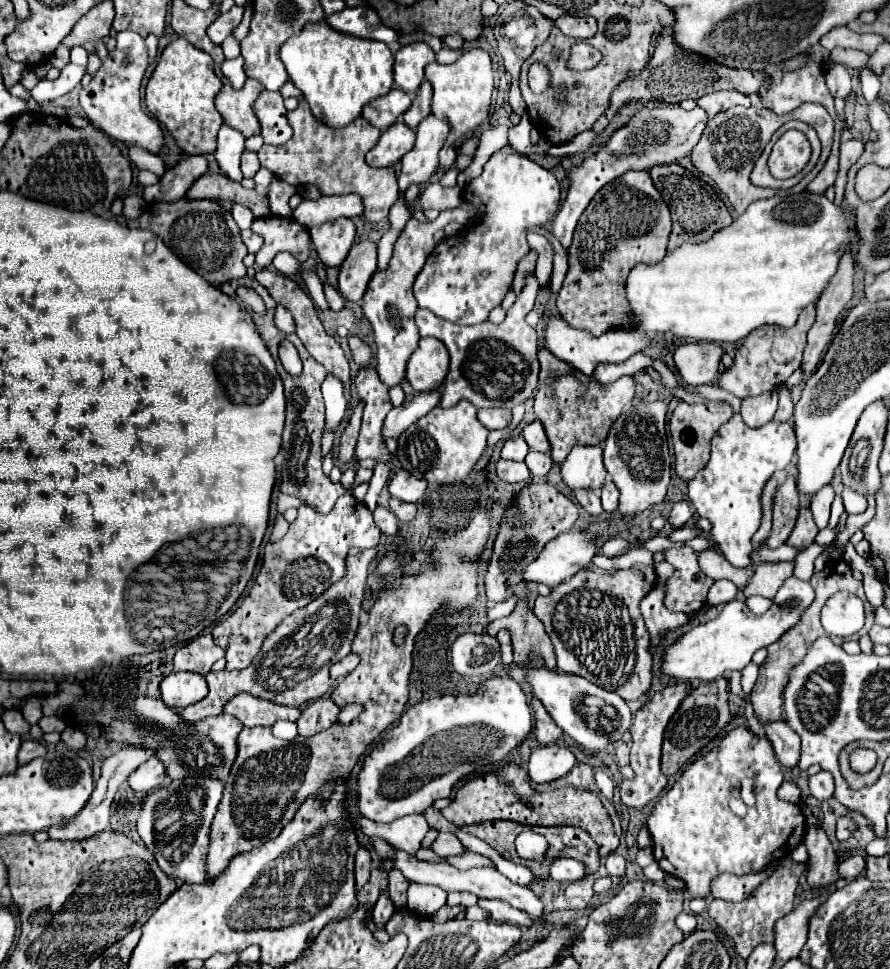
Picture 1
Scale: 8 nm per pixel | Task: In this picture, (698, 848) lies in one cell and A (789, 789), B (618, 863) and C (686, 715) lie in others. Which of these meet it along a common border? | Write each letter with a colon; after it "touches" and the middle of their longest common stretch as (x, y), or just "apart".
A: touches (784, 800)
B: apart
C: touches (688, 763)

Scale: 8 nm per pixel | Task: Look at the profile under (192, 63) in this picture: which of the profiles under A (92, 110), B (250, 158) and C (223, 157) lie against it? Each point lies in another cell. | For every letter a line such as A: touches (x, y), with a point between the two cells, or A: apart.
A: touches (153, 116)
B: apart
C: touches (216, 138)

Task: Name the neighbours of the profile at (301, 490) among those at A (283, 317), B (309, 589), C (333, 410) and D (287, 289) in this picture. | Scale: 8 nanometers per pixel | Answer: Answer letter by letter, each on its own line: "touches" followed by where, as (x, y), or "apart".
A: touches (276, 326)
B: touches (331, 507)
C: touches (323, 401)
D: touches (310, 354)

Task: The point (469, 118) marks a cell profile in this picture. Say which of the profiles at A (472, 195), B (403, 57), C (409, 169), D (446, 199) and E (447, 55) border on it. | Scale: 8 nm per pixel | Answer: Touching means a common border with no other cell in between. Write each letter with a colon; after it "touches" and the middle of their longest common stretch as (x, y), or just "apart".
A: apart
B: touches (425, 67)
C: touches (442, 120)
D: apart
E: touches (449, 63)

